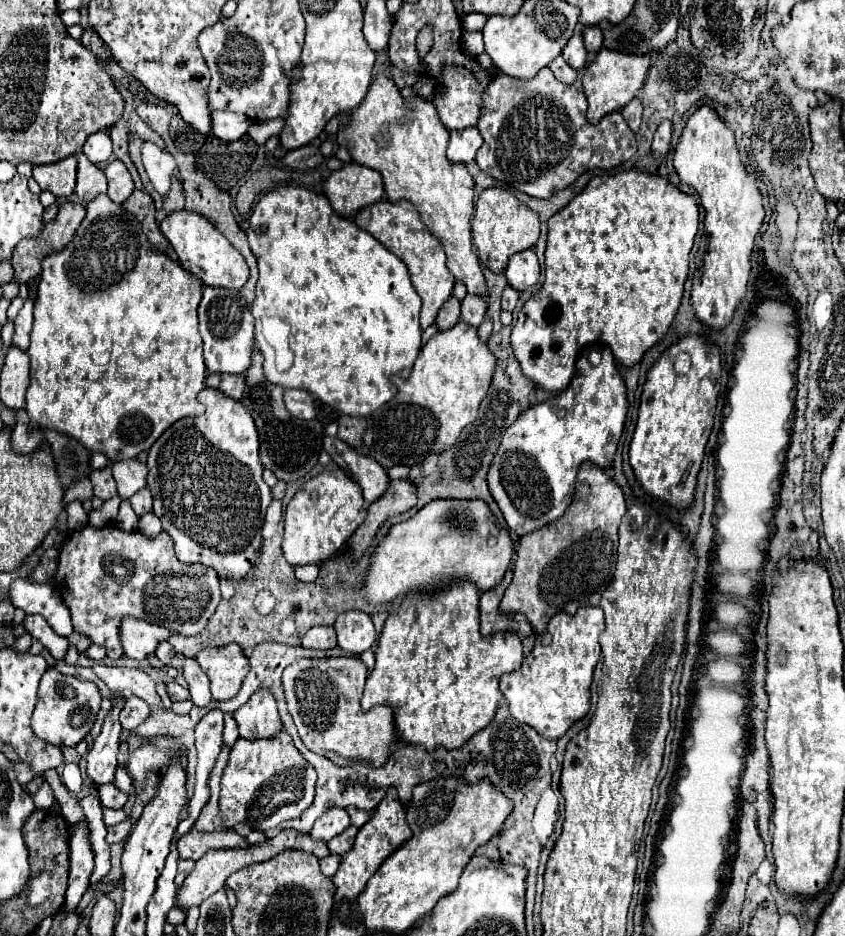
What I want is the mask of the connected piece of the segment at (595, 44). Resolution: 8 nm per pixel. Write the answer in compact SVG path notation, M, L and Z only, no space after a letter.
M587 25L587 27L583 27L583 43L585 43L585 49L587 49L587 51L597 53L597 51L603 47L601 29L599 29L597 25Z

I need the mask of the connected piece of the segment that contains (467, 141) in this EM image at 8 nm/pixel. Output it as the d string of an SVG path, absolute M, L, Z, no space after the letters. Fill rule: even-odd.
M467 127L461 131L453 131L451 139L449 139L449 149L447 149L447 157L451 163L471 163L475 161L475 153L477 149L483 145L483 139L477 131L477 127Z

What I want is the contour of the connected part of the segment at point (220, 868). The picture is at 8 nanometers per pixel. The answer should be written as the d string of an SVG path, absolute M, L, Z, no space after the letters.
M285 829L281 831L277 837L273 839L267 839L265 843L259 843L259 845L249 845L249 849L211 849L209 853L205 853L205 857L201 857L193 869L193 873L185 879L183 887L179 889L179 895L177 895L177 905L183 907L183 909L189 909L193 905L201 905L203 899L207 899L211 893L219 891L223 885L225 885L225 879L247 867L247 865L253 865L253 863L261 863L261 861L269 861L271 857L279 855L281 851L285 849L299 849L299 851L307 851L307 853L313 853L315 857L325 857L329 855L329 849L327 849L327 843L323 841L313 841L309 837L309 833L297 833L295 829Z

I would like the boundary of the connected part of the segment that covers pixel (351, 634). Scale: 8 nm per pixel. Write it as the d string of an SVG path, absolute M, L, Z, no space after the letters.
M359 609L341 613L333 629L337 633L337 645L351 655L361 655L377 641L377 631L373 627L371 617Z

